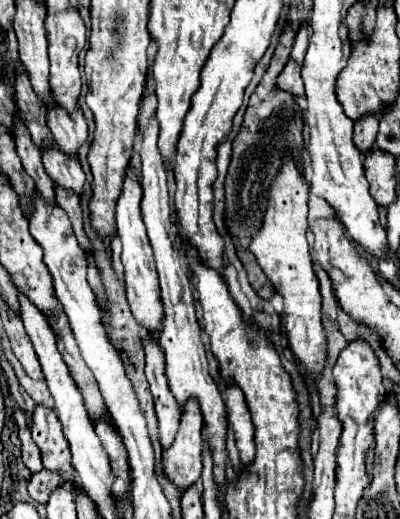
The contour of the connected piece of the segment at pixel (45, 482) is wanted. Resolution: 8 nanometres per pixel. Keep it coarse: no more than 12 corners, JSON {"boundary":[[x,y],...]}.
{"boundary":[[42,469],[32,475],[28,495],[46,503],[60,483],[58,475]]}

